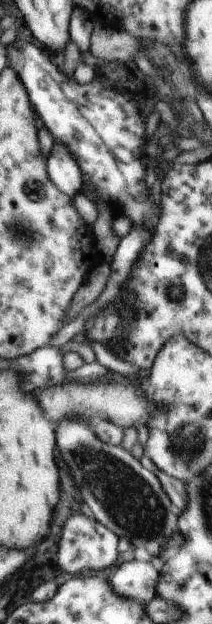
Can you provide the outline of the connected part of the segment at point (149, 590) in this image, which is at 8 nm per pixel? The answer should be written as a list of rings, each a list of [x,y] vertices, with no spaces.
[[[124,562],[110,576],[109,583],[117,596],[147,604],[156,595],[157,571],[150,562]]]

